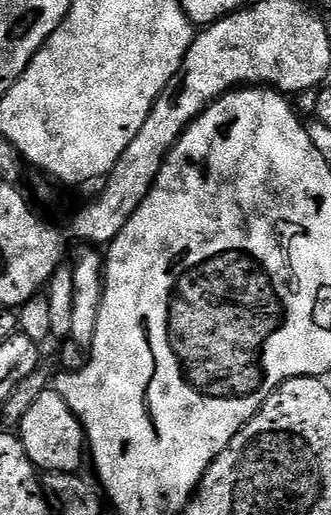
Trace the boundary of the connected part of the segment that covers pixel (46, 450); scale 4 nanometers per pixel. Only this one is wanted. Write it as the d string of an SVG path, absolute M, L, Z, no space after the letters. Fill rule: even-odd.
M61 391L42 392L22 416L20 427L22 427L22 432L20 431L22 445L35 468L43 473L50 471L81 473L83 471L82 451L84 453L87 451L88 441L81 422L68 406L68 402L64 402Z

